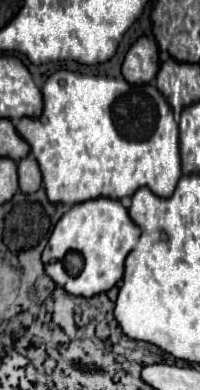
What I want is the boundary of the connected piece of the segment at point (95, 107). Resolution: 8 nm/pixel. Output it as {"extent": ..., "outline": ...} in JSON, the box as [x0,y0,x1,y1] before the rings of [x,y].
{"extent":[16,70,182,204],"outline":[[[70,70],[54,72],[42,86],[44,112],[40,120],[22,118],[16,126],[18,134],[30,144],[32,154],[42,170],[46,196],[50,202],[78,204],[92,198],[124,198],[146,186],[156,196],[170,198],[182,170],[178,154],[178,124],[174,122],[170,104],[154,84],[134,86],[124,78],[88,76]]]}

